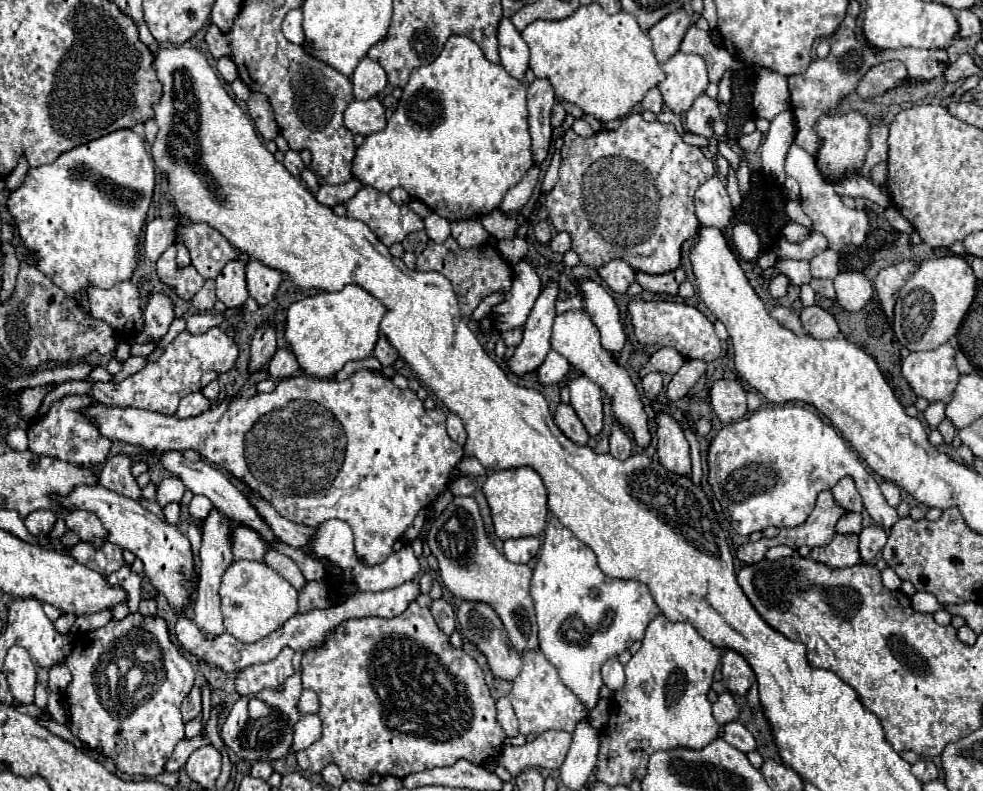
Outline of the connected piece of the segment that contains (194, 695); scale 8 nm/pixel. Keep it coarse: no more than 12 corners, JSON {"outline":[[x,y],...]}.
{"outline":[[192,687],[182,701],[184,723],[202,713],[200,689]]}

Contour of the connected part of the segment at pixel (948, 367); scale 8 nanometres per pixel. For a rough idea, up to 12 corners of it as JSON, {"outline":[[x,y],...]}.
{"outline":[[956,347],[910,353],[902,377],[928,403],[950,403]]}

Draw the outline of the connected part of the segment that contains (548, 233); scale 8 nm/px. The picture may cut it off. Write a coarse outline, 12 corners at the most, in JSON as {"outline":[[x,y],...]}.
{"outline":[[538,221],[534,235],[540,243],[550,243],[552,229],[548,221]]}

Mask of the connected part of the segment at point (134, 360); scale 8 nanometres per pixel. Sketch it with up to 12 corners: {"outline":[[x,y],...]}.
{"outline":[[142,357],[126,359],[122,371],[112,377],[112,383],[124,381],[128,375],[146,365]]}

